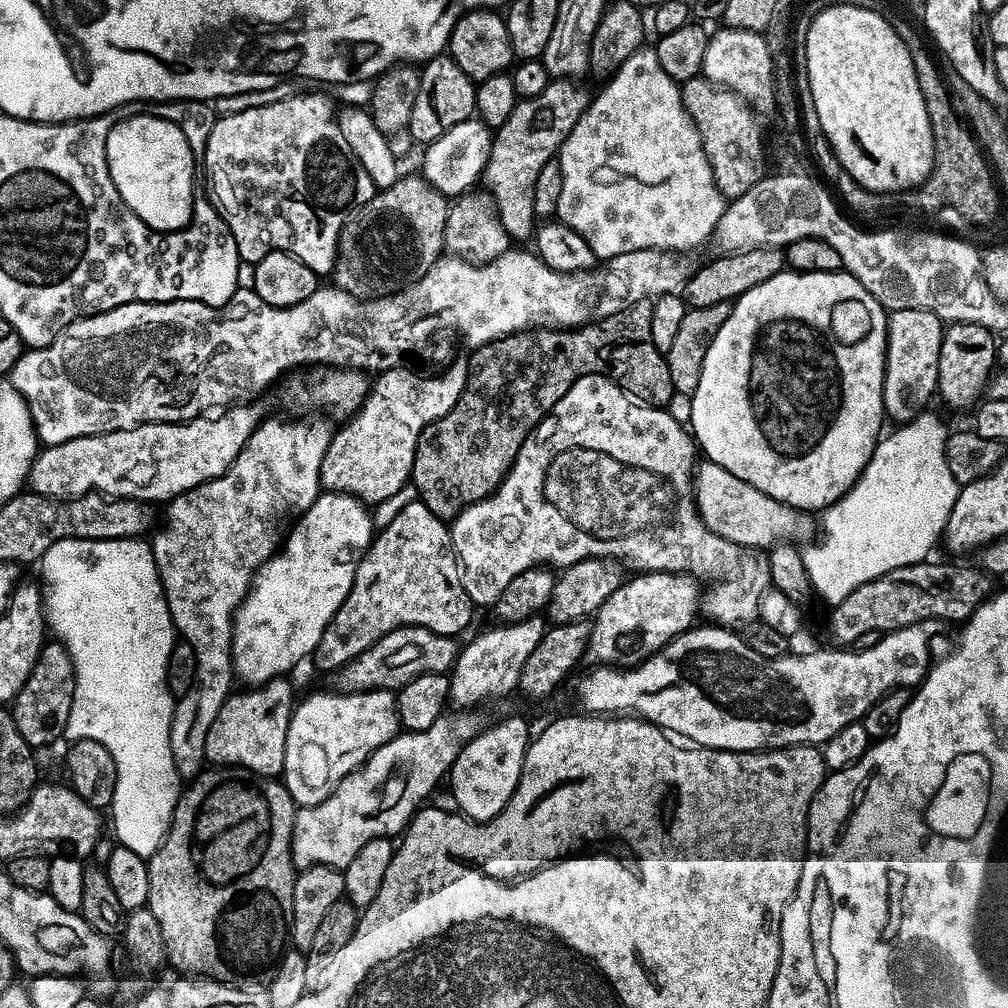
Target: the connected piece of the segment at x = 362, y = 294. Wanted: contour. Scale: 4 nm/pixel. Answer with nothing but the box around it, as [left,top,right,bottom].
[331,175,449,300]

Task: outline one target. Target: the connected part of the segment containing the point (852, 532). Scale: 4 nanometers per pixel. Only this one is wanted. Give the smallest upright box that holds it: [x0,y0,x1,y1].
[802,410,961,605]

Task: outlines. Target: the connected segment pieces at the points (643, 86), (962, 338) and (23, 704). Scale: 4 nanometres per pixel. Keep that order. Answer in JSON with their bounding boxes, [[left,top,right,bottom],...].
[[556,46,726,258],[936,322,997,409],[10,642,76,750]]

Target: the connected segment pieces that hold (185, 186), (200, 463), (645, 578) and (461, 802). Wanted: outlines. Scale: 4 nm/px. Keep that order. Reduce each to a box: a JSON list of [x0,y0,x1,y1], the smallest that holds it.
[[106,116,198,232],[27,402,262,502],[586,572,702,669],[450,716,529,822]]

